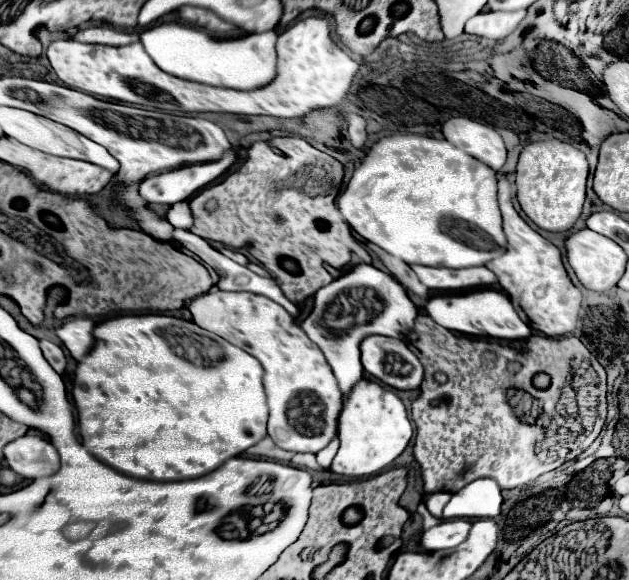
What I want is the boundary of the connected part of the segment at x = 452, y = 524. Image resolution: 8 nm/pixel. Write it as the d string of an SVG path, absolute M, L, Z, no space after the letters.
M443 519L439 525L423 531L419 543L427 551L451 549L457 547L461 541L465 541L469 529L471 529L471 521L467 519Z

